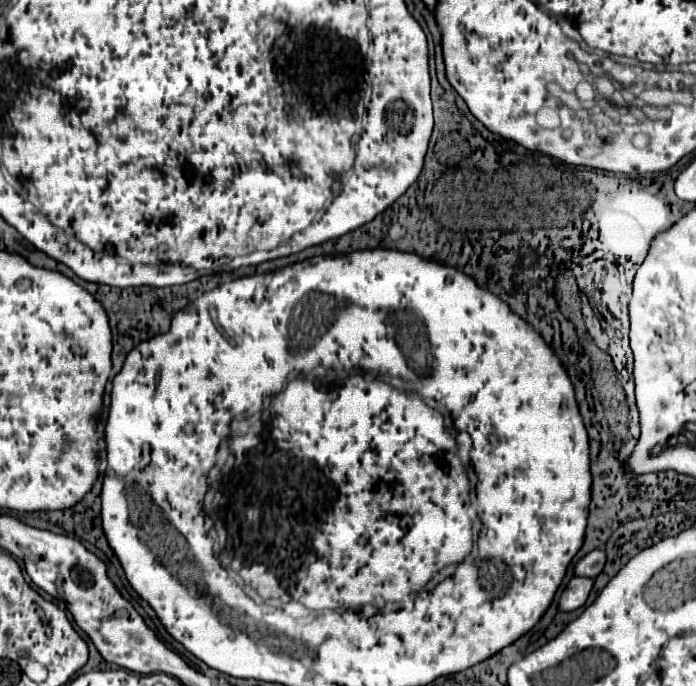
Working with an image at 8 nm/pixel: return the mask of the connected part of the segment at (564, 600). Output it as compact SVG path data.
M572 577L568 581L568 585L564 587L560 599L558 599L558 609L560 611L574 611L578 607L582 607L590 595L592 589L592 579L584 579L584 577Z

